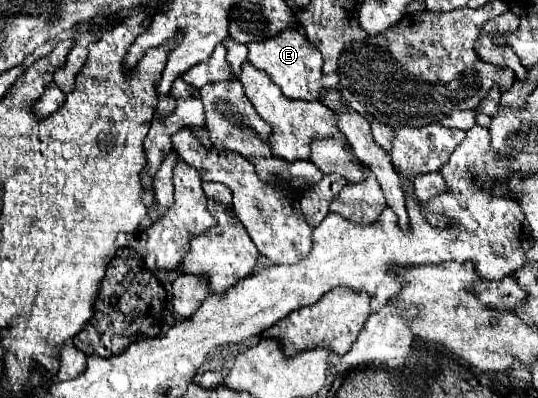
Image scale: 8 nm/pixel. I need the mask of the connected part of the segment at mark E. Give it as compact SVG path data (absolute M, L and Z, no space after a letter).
M300 28L284 30L284 34L276 34L276 38L268 38L264 42L250 42L248 44L248 60L258 70L264 70L270 80L282 90L288 98L300 100L318 100L322 92L322 54L304 38Z

